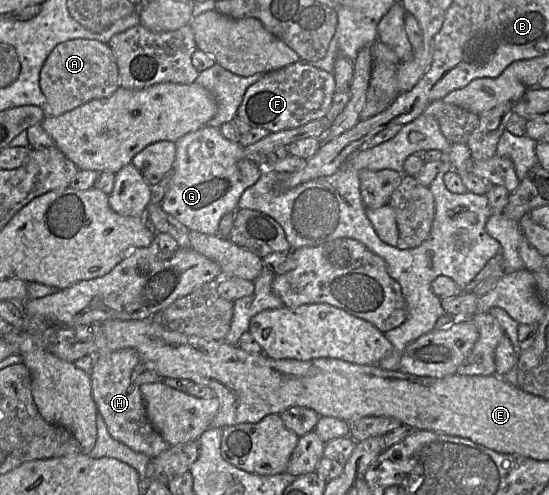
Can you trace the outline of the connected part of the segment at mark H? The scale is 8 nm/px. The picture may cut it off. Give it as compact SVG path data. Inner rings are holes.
M125 348L113 352L99 352L94 356L95 362L89 374L92 396L109 434L115 440L151 459L168 450L170 445L149 421L142 394L132 381L133 371L141 363L138 352L132 348Z

